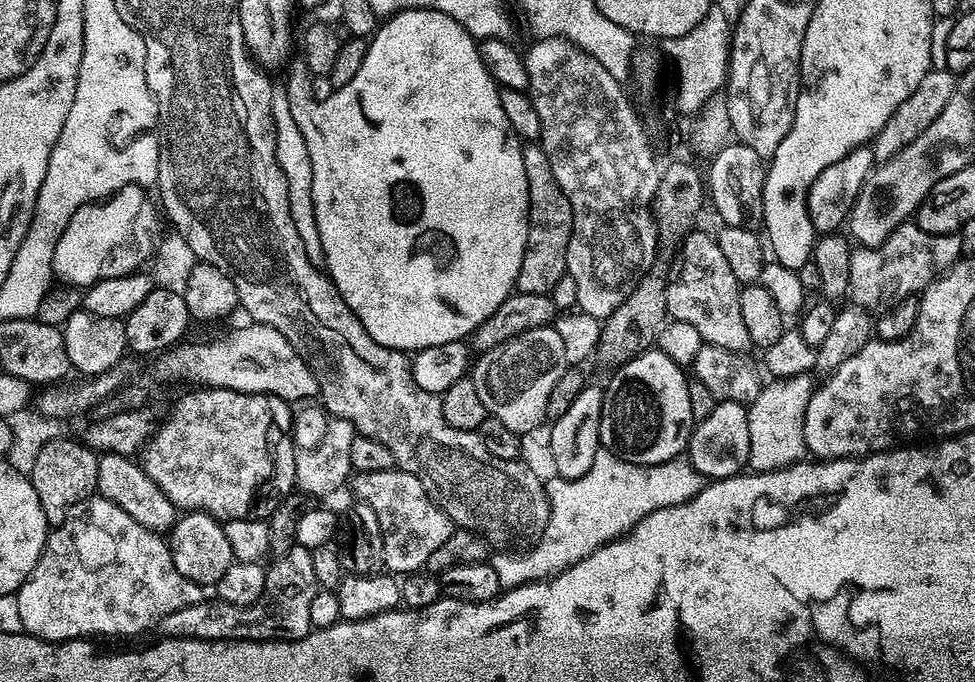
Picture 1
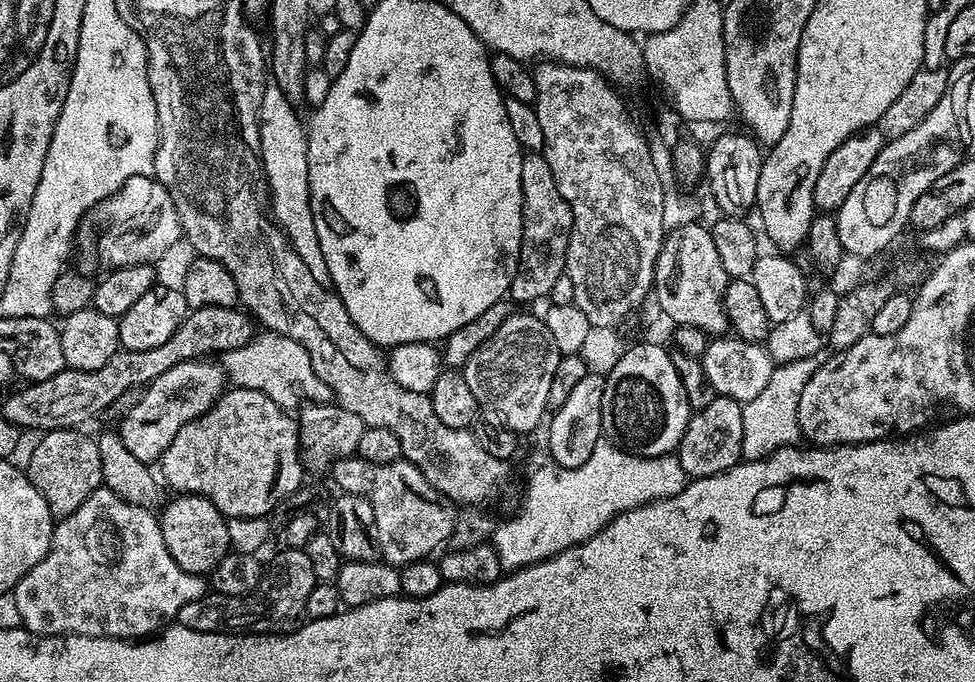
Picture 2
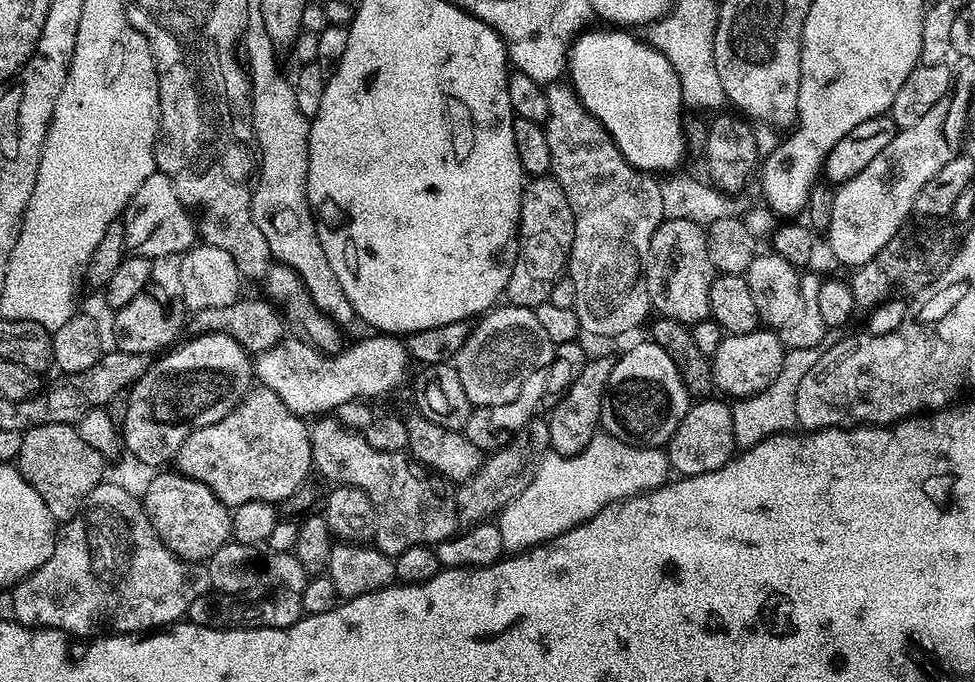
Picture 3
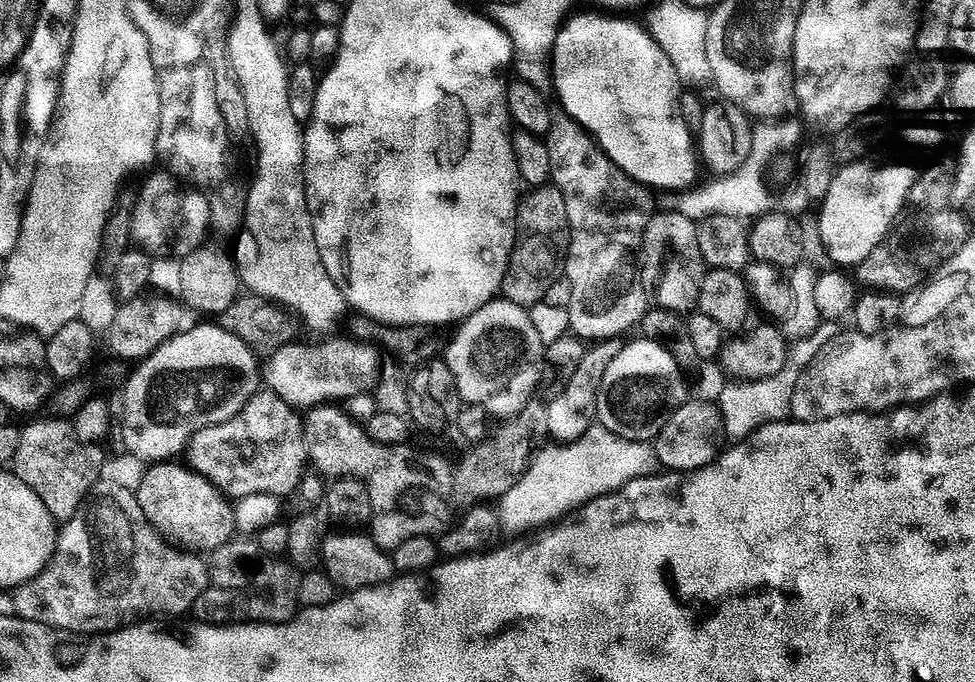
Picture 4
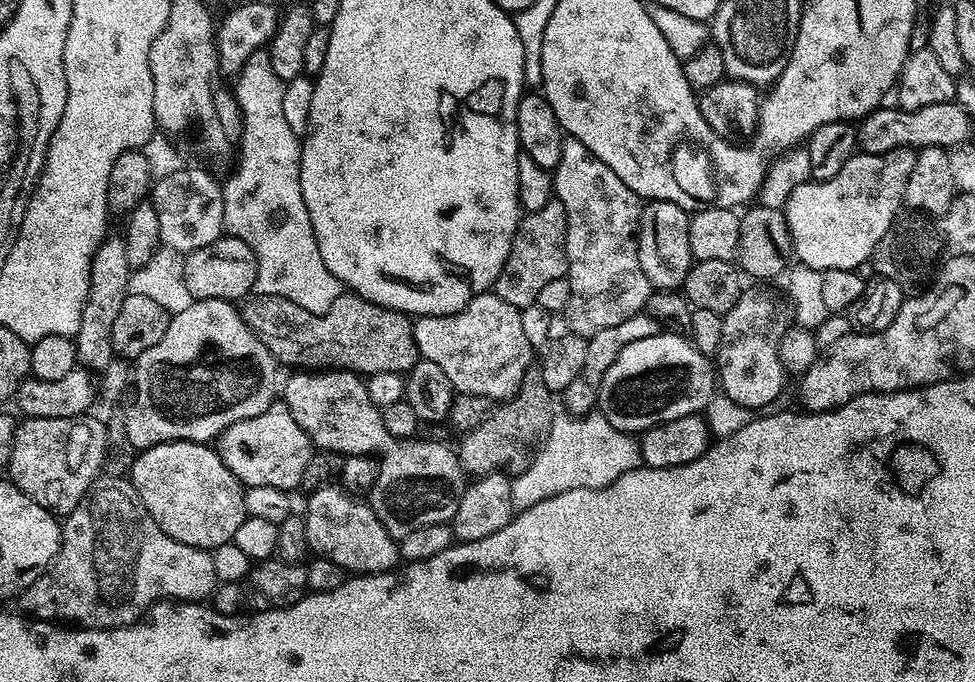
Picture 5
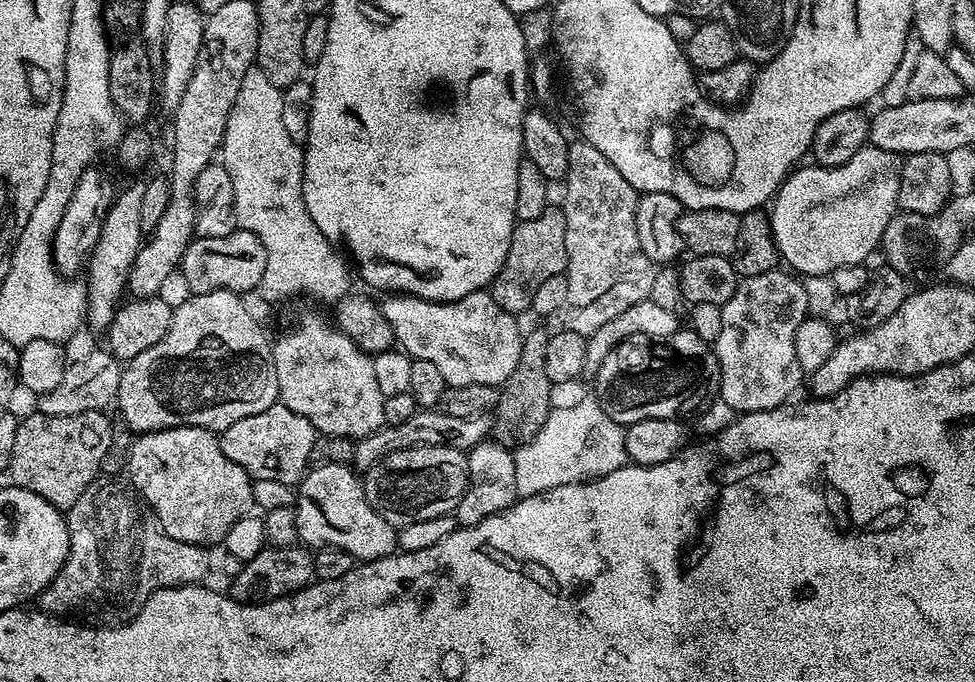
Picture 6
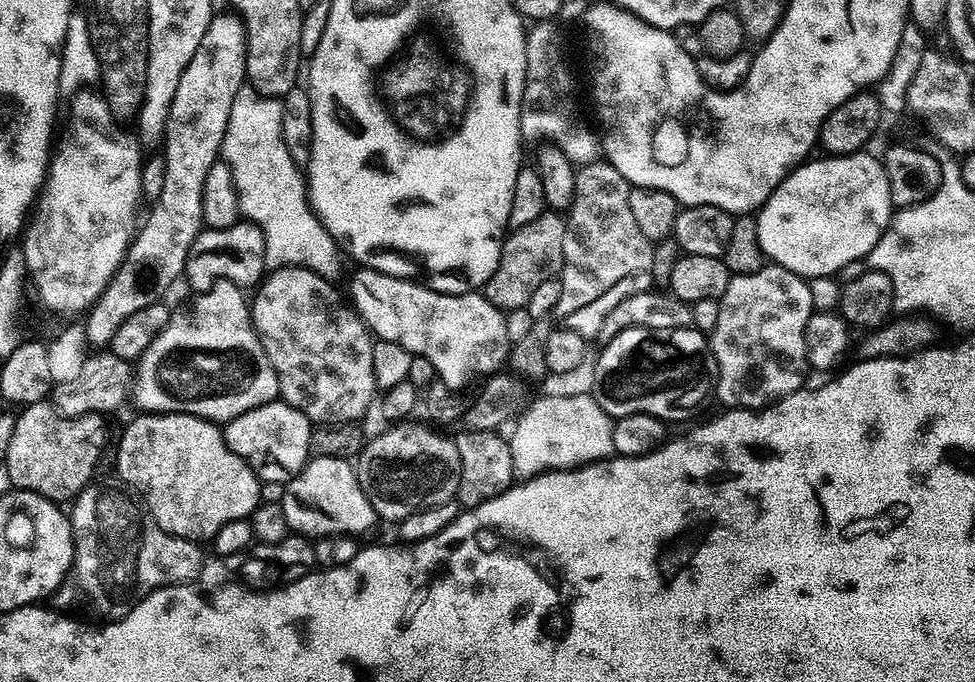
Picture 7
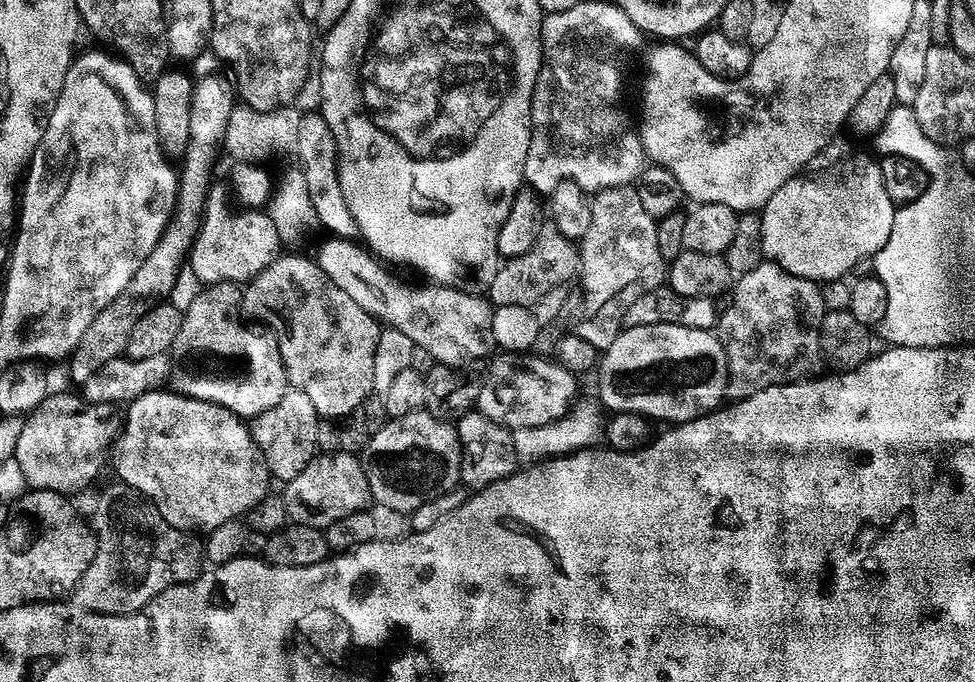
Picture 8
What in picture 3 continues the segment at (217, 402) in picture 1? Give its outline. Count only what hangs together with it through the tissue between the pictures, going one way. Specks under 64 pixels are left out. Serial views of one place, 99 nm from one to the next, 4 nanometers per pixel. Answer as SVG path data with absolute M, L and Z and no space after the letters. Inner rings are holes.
M256 386L234 410L230 410L230 414L226 414L226 418L210 426L194 429L176 451L174 464L180 475L205 484L229 509L259 500L267 504L276 504L294 494L294 490L301 488L309 479L308 471L313 471L308 430L309 425L295 412L291 412L286 402L282 402L282 398L274 394L274 390Z

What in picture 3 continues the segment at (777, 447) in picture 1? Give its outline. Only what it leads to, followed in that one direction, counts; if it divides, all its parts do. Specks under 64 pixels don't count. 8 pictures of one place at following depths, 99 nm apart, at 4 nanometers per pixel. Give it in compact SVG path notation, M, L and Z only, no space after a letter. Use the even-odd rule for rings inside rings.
M828 328L818 347L811 347L807 350L789 349L784 355L782 370L778 372L774 382L766 390L757 395L739 399L733 405L733 428L737 445L741 449L752 448L764 440L765 436L787 433L797 425L797 386L799 382L814 366L814 363L818 362L822 354L844 340L845 335L844 328Z

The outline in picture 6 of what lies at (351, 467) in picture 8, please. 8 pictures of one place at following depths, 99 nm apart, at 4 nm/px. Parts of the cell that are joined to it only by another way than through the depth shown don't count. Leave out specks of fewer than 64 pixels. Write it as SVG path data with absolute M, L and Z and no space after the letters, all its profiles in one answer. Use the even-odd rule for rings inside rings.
M318 464L311 470L305 471L304 479L300 481L294 496L294 507L300 540L309 549L346 550L346 554L350 554L356 562L371 562L378 558L386 558L397 551L397 529L392 528L390 522L386 522L386 518L379 516L374 506L370 506L361 477L348 464Z

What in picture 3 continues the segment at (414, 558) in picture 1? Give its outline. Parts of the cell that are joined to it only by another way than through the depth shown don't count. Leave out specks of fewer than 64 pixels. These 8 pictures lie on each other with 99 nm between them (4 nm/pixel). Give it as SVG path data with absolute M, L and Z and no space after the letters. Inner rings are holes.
M334 418L317 419L309 427L308 437L315 471L333 480L333 485L362 490L364 499L374 506L374 544L387 556L395 558L412 546L435 546L457 535L456 502L449 485L407 451L374 450L363 434L353 432Z

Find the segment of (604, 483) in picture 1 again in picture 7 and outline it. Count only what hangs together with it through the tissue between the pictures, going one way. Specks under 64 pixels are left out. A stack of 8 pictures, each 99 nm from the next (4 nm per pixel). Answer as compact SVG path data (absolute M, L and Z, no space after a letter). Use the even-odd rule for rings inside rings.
M576 392L573 396L540 396L535 400L536 397L515 417L516 429L507 437L517 481L541 476L543 472L557 472L560 468L578 468L613 455L614 420L598 406L595 396Z

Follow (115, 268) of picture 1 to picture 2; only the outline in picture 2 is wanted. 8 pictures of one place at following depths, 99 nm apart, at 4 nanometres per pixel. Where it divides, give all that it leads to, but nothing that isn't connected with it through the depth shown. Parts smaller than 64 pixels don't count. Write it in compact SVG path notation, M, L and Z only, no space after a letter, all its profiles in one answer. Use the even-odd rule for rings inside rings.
M155 175L130 178L113 196L104 201L102 211L104 211L104 220L108 225L105 226L104 237L100 240L100 260L108 264L104 266L109 269L135 264L155 265L156 260L162 258L163 252L170 246L174 246L174 242L182 239L184 234L182 222L178 218L178 210L166 186L162 186Z

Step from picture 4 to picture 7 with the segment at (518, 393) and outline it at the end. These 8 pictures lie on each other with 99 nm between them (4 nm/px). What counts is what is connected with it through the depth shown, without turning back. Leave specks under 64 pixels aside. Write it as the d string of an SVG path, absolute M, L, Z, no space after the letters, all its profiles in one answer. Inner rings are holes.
M363 266L355 270L357 272L353 274L352 281L348 284L347 295L350 300L352 295L351 303L368 331L376 340L397 343L413 356L427 358L430 366L434 366L437 377L447 388L463 389L463 384L470 383L475 376L487 378L507 361L510 345L504 326L505 313L495 308L479 291L446 294L435 292L427 284L412 278L382 274L378 270Z

